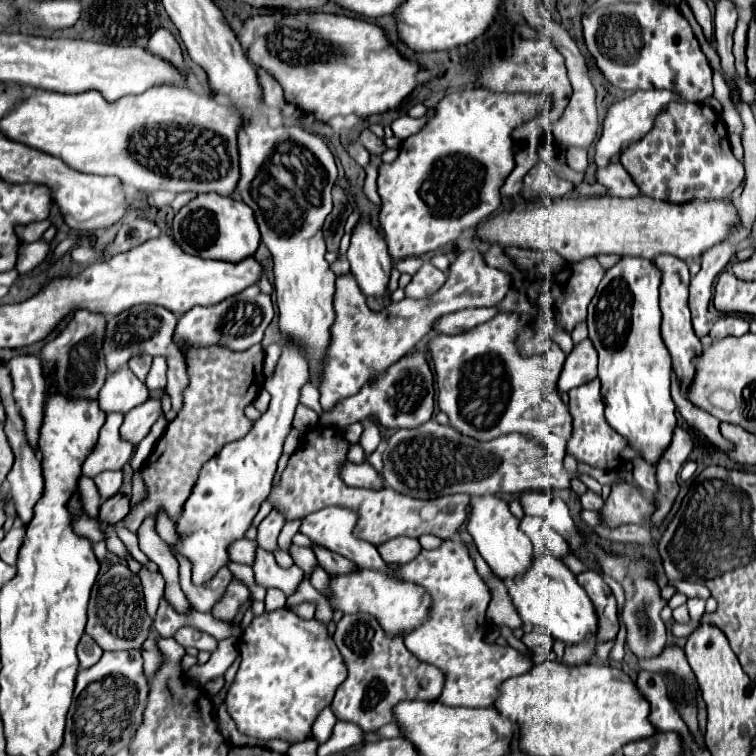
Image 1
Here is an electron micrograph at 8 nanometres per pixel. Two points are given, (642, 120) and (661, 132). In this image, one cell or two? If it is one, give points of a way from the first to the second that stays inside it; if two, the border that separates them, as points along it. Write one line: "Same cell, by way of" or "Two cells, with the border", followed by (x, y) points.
Two cells, with the border (629, 145), (648, 133), (653, 127), (653, 120), (656, 119), (656, 115), (660, 113), (661, 108), (665, 107), (665, 104), (668, 104)

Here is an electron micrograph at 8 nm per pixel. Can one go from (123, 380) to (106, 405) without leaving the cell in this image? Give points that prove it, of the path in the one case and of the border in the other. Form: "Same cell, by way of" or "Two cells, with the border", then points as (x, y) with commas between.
Same cell, by way of (109, 392)

